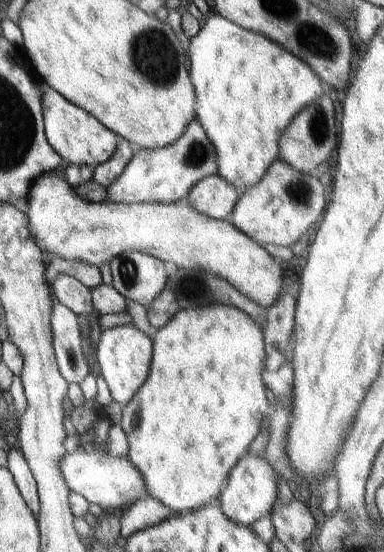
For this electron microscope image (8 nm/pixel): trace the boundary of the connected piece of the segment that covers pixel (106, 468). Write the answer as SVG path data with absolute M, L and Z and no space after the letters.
M82 447L61 458L60 464L65 482L71 491L83 495L90 503L106 510L122 512L138 500L150 497L145 481L137 467L127 456L116 457L98 450L86 452Z

